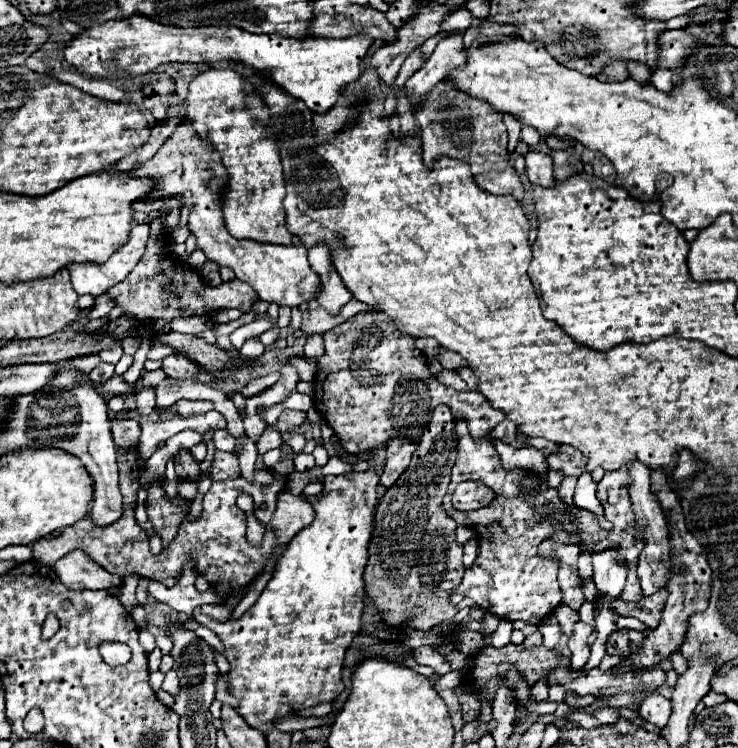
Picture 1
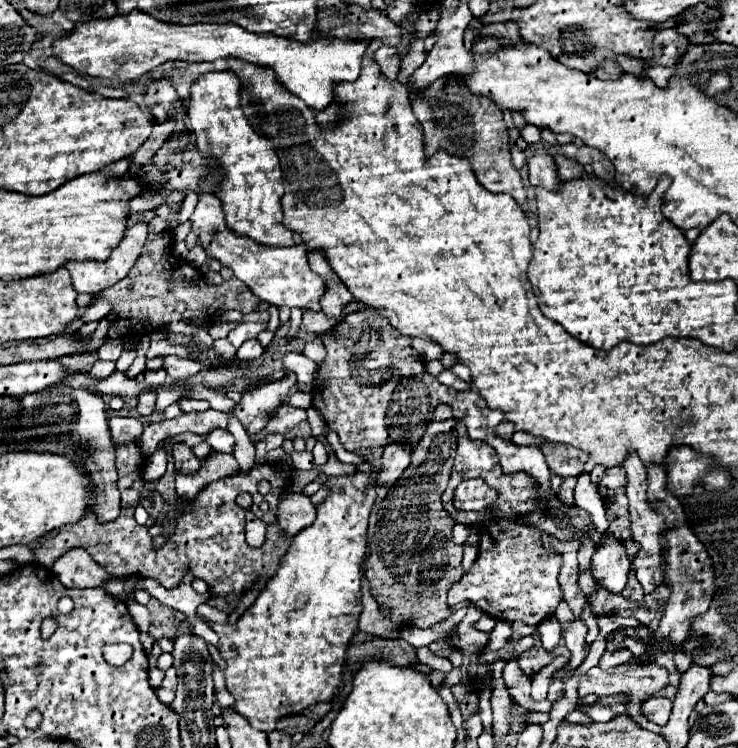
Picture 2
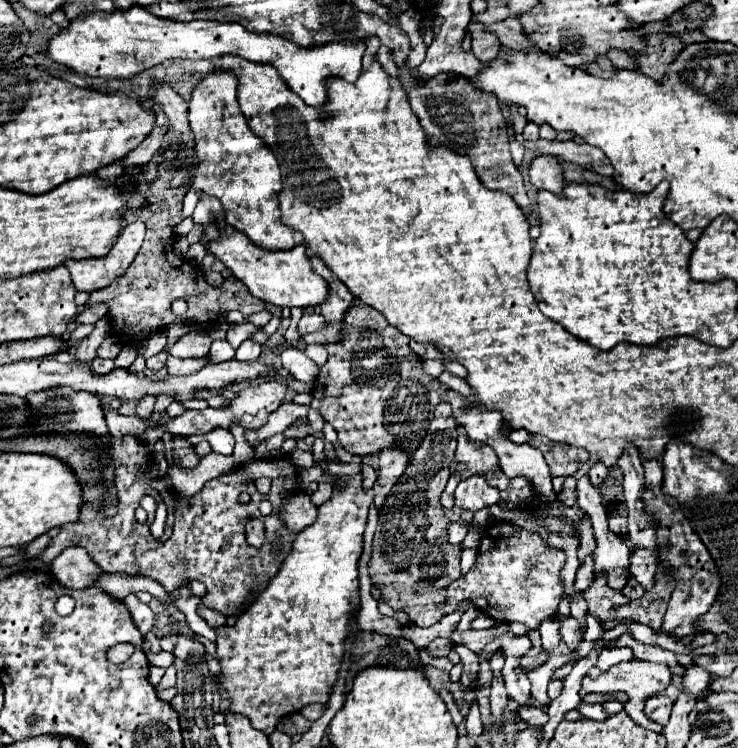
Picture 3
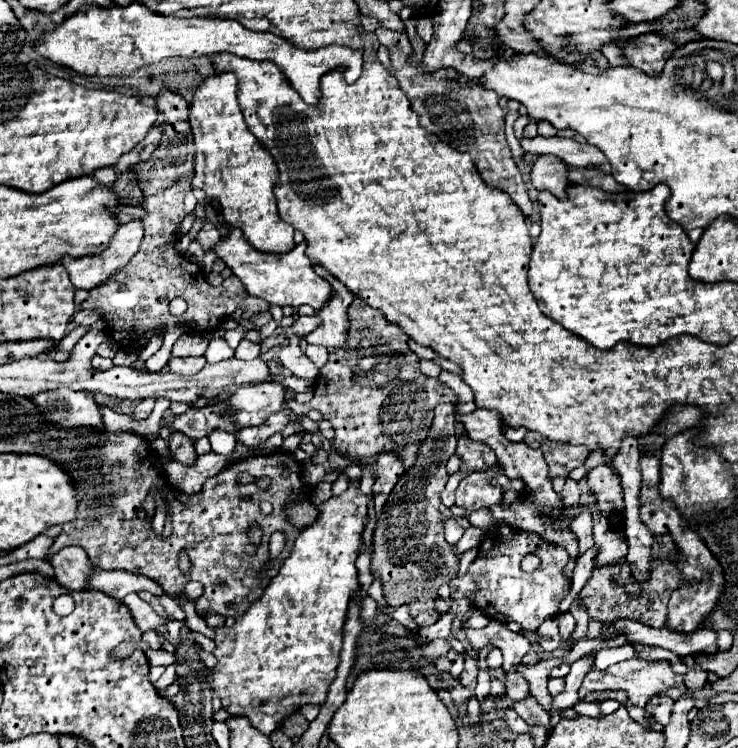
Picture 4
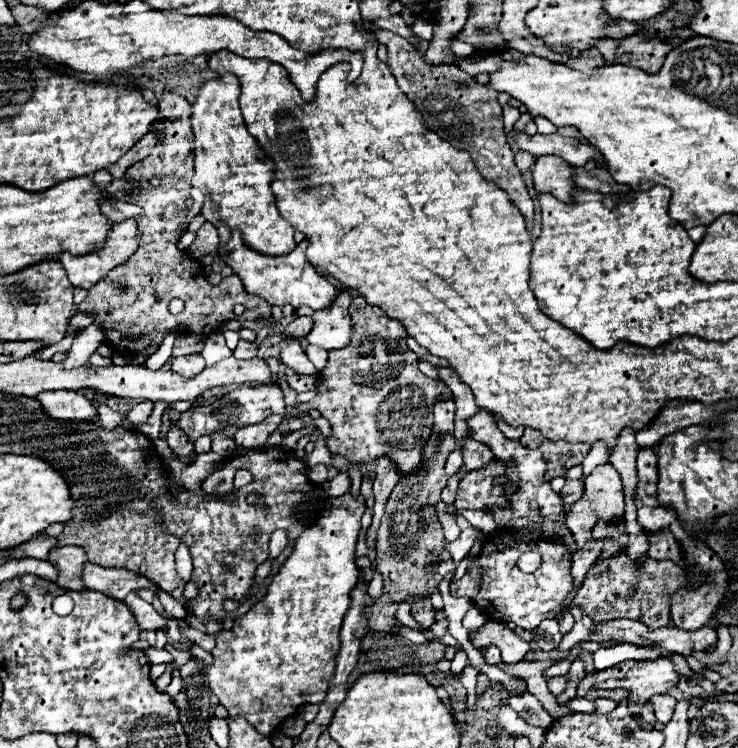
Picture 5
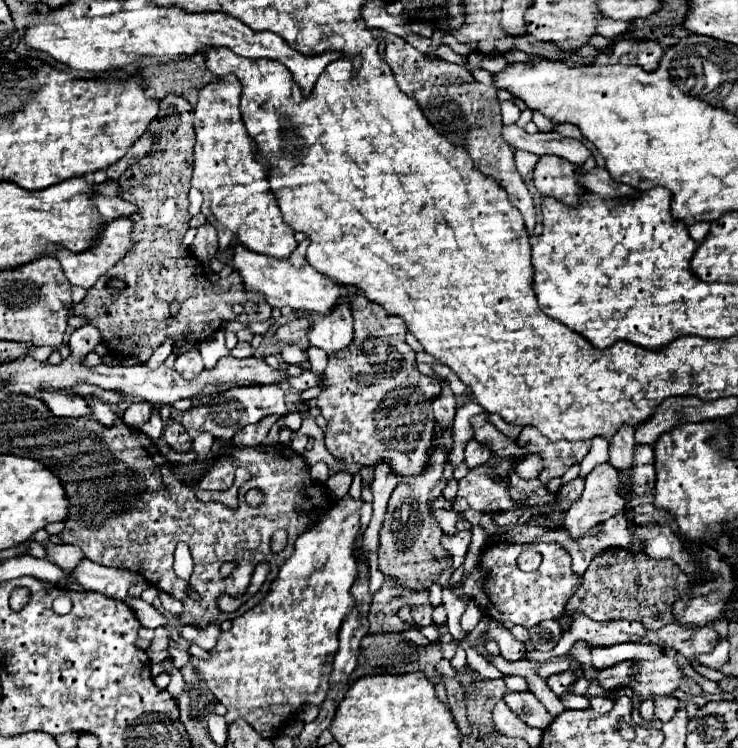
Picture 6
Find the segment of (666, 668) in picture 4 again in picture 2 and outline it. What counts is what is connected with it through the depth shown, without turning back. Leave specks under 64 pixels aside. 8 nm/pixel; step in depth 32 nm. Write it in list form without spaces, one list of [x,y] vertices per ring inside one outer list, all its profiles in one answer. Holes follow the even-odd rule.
[[[628,662],[628,664],[620,664],[614,666],[612,672],[610,670],[600,670],[598,666],[588,670],[586,676],[580,678],[578,682],[579,697],[585,697],[586,694],[596,694],[596,696],[612,696],[612,694],[628,694],[630,696],[626,709],[630,710],[632,718],[636,720],[636,724],[640,724],[642,728],[648,728],[652,732],[656,732],[656,728],[652,724],[648,724],[648,720],[644,716],[640,716],[640,704],[646,696],[656,694],[660,688],[668,686],[668,670],[658,666],[658,664],[636,664],[636,662]]]

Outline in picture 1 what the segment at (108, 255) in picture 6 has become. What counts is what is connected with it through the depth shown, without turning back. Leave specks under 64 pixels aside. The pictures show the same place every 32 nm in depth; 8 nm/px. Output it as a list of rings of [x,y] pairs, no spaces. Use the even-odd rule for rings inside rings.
[[[136,224],[128,244],[124,244],[124,248],[120,248],[120,252],[116,252],[106,264],[70,264],[68,272],[72,276],[74,290],[94,298],[106,294],[114,284],[122,282],[132,272],[146,250],[148,238],[150,224]]]

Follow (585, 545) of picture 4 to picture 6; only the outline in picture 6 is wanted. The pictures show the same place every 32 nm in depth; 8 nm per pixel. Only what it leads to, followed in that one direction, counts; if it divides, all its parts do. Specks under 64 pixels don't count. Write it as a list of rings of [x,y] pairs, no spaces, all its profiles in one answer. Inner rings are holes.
[[[609,462],[596,466],[588,474],[582,496],[565,512],[565,529],[572,533],[573,539],[579,540],[596,524],[624,512],[618,486],[618,472]]]

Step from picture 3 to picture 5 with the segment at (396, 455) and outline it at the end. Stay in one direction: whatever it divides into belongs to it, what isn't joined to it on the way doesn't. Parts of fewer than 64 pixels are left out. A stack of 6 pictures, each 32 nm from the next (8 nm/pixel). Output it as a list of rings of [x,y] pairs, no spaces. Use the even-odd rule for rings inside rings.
[[[380,458],[380,460],[376,460],[374,518],[372,518],[372,526],[368,528],[368,536],[366,536],[368,548],[374,548],[374,536],[376,536],[376,528],[380,526],[380,518],[382,518],[382,514],[384,514],[384,504],[386,504],[392,488],[398,484],[398,480],[400,480],[400,472],[398,472],[394,460],[390,460],[390,458]]]

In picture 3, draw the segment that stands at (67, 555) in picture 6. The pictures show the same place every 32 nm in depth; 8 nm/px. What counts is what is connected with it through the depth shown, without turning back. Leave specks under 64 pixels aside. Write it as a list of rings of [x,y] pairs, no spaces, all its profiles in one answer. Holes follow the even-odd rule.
[[[80,546],[66,548],[54,562],[52,572],[66,588],[88,588],[104,574],[98,564],[92,562],[88,552]]]

